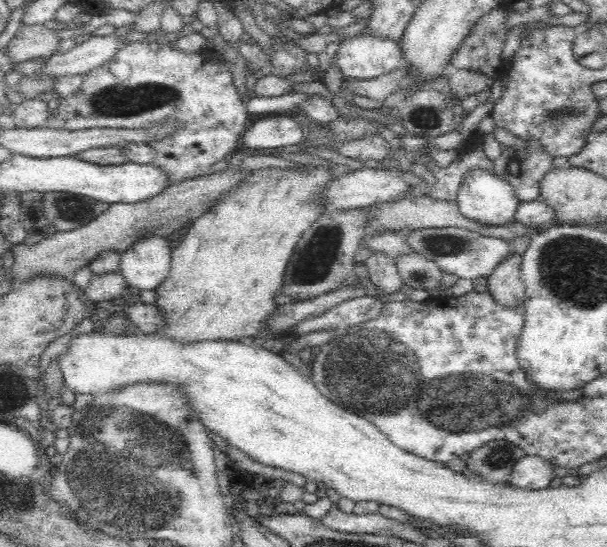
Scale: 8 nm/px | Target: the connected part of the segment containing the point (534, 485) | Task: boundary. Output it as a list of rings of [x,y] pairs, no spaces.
[[[524,455],[514,464],[508,483],[528,490],[548,488],[555,478],[553,467],[542,457]]]

